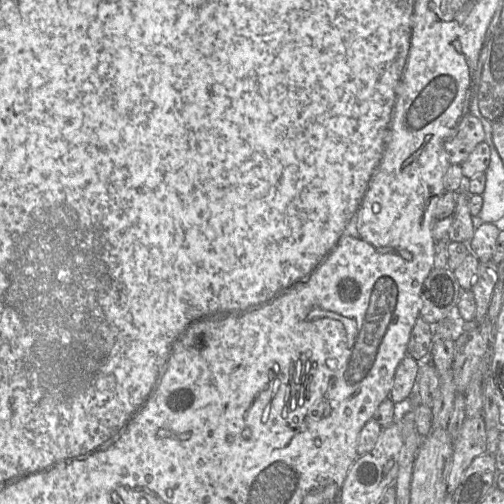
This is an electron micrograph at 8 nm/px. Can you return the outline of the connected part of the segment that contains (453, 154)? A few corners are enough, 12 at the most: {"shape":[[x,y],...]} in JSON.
{"shape":[[469,112],[445,141],[449,162],[461,165],[484,141],[481,121]]}

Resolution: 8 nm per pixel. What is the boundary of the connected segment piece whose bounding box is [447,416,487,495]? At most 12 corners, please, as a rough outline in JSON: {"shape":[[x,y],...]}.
{"shape":[[466,417],[453,445],[447,494],[487,453],[484,417]]}

